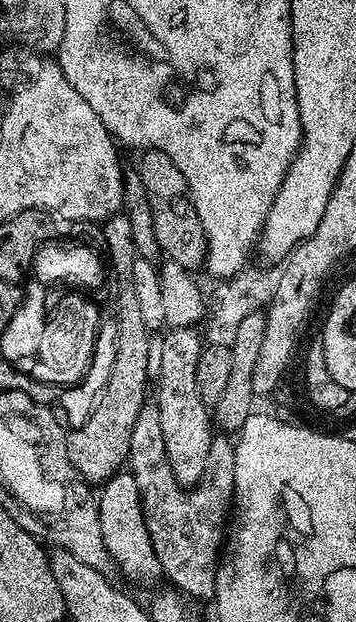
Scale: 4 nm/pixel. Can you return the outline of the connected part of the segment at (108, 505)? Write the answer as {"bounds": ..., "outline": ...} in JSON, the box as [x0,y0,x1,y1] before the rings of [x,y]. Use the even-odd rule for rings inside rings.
{"bounds":[99,473,162,583],"outline":[[[118,473],[103,485],[99,495],[99,521],[103,529],[103,541],[109,550],[114,564],[129,579],[137,583],[153,583],[162,578],[159,557],[151,545],[151,537],[147,533],[145,511],[141,507],[139,485],[131,473]]]}

